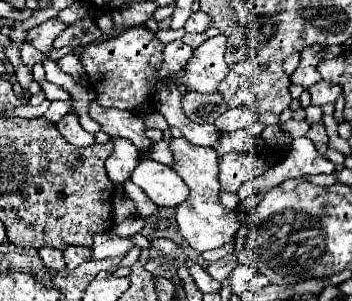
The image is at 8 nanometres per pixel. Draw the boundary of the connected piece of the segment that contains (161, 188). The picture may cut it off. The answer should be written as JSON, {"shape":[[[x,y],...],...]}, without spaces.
{"shape":[[[141,159],[131,175],[131,181],[141,187],[159,207],[177,207],[189,197],[189,187],[183,183],[177,171],[153,159]]]}

